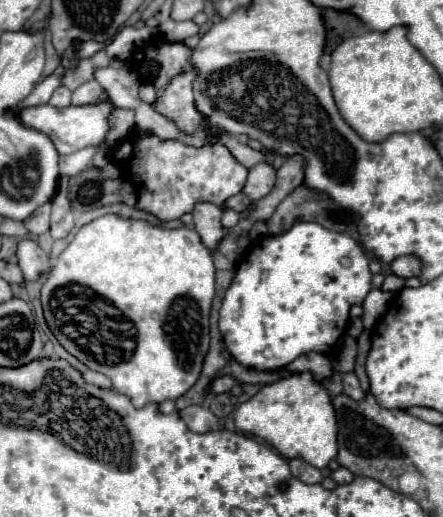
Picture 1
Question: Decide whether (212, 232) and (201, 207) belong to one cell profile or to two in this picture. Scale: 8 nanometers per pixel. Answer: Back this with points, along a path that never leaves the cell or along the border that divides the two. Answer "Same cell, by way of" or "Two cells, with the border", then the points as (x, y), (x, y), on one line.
Same cell, by way of (206, 220)

